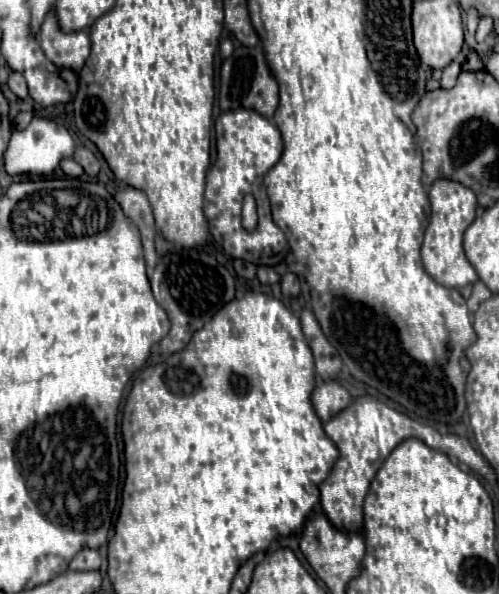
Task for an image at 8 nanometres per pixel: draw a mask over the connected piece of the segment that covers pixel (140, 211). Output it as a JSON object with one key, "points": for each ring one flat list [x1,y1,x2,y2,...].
{"points":[[126,186,126,188,120,188,114,194,114,198,120,204,120,208,124,210,124,214,138,226,140,236,142,236,142,244,144,244,146,264,152,272,152,268,158,262,158,256,154,252,154,218,152,218,152,208,150,208,146,194,136,188]]}

